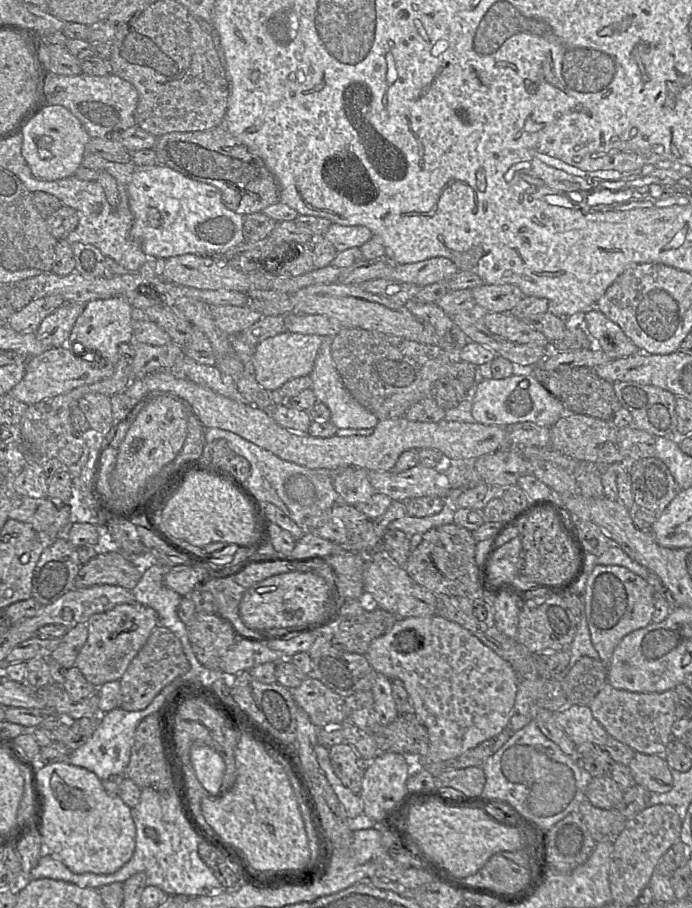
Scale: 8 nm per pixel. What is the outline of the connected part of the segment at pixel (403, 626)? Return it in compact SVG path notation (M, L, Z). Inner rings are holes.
M438 615L398 619L388 633L371 643L365 656L376 672L403 682L414 713L428 731L428 749L420 758L413 759L414 766L458 757L509 726L518 689L518 675L509 663L457 623Z

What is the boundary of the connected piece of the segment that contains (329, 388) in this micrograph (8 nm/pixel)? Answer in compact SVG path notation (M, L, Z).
M322 337L323 342L319 349L313 370L309 375L312 381L312 391L318 402L328 407L331 413L331 422L338 429L374 429L378 418L361 406L345 388L331 355L331 346L334 337Z

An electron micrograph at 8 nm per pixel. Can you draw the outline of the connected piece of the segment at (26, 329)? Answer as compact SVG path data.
M48 295L33 299L22 309L15 311L7 325L20 333L35 333L42 320L64 303L60 295Z

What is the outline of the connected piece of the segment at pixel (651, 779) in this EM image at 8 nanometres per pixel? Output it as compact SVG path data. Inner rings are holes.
M636 752L627 765L636 784L649 792L667 793L673 787L670 767L662 755L647 755Z

